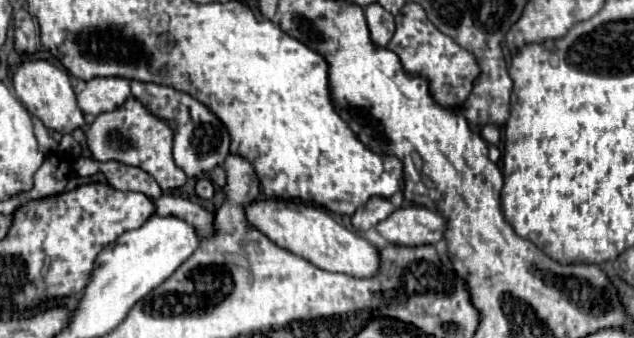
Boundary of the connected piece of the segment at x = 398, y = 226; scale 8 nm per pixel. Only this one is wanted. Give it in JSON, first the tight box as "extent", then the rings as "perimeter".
{"extent":[375,206,445,246],"perimeter":[[[403,206],[375,228],[395,246],[435,246],[443,238],[445,220],[425,206]]]}

